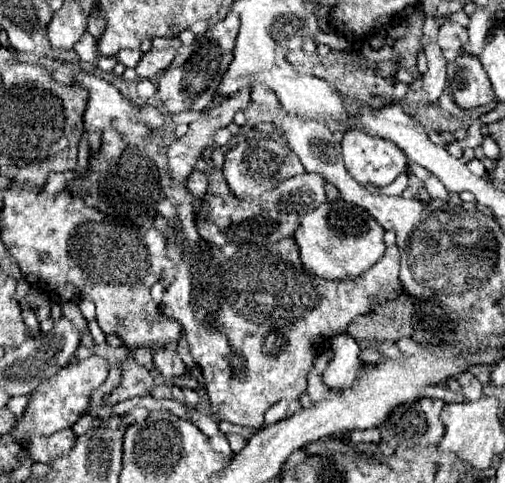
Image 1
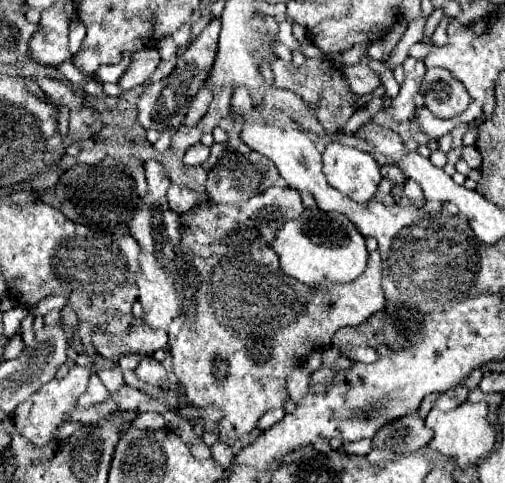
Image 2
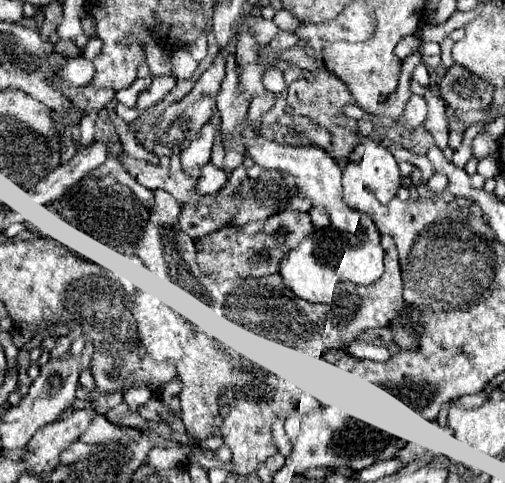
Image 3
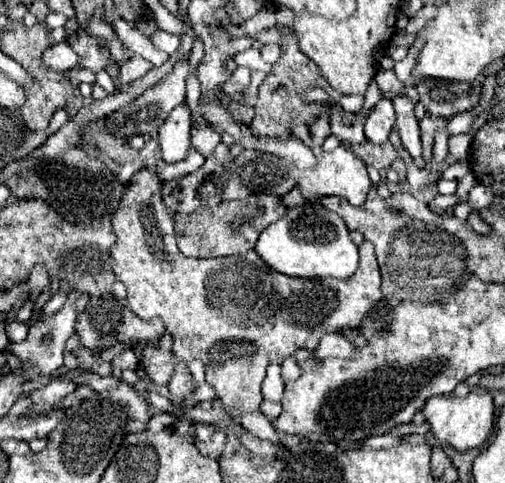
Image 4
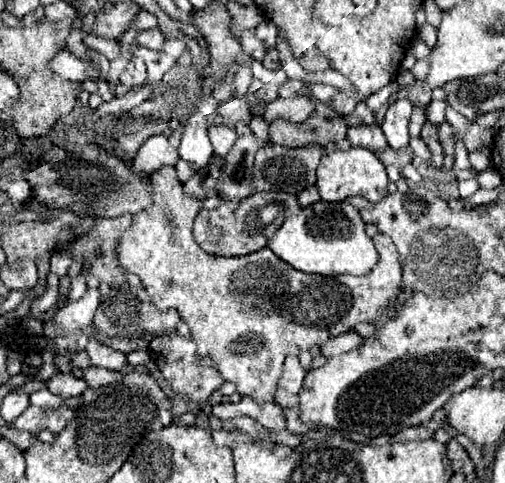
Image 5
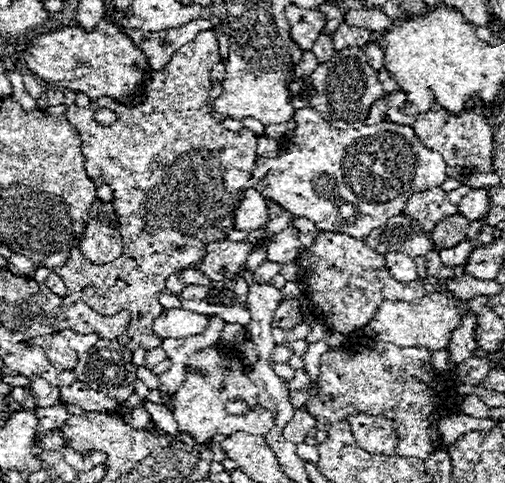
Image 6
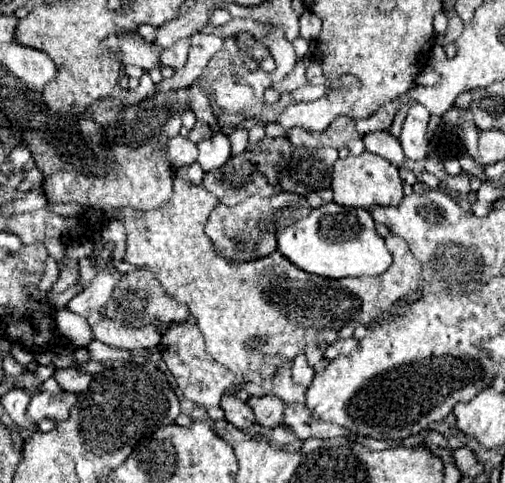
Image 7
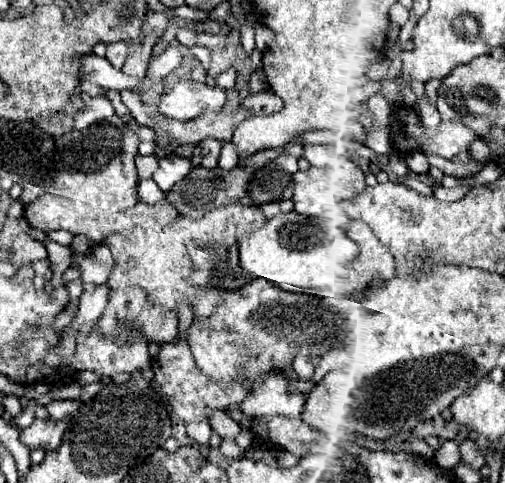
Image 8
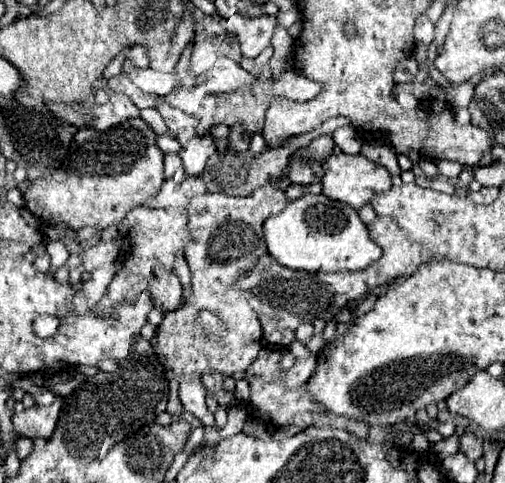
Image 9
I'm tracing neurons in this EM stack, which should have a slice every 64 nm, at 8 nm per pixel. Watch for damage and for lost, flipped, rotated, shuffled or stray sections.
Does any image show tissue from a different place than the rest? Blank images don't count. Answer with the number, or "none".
6

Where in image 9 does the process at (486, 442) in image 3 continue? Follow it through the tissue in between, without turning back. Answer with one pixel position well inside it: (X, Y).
(489, 402)

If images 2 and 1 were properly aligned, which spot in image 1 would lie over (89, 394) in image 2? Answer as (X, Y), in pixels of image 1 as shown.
(105, 380)

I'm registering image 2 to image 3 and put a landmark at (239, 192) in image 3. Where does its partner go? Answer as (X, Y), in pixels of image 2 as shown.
(225, 171)

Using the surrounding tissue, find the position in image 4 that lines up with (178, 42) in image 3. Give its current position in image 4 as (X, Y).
(153, 23)

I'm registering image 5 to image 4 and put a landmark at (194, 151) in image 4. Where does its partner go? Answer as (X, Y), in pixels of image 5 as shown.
(214, 146)

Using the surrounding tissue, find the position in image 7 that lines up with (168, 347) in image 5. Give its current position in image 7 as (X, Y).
(177, 342)

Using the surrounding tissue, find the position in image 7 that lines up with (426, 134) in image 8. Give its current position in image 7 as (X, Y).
(463, 145)

